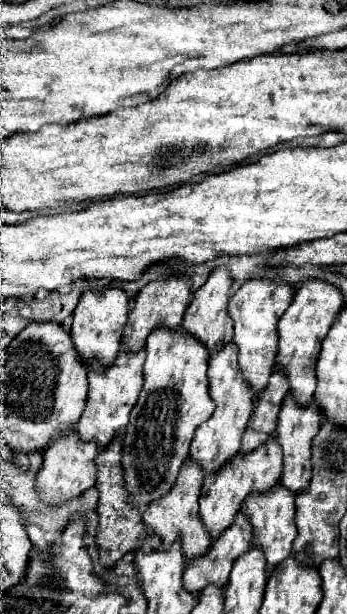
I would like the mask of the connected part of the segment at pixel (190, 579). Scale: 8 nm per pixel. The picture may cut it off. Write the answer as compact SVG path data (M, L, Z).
M240 510L236 516L234 516L234 522L210 544L208 552L190 560L186 564L186 572L184 572L184 580L186 580L186 588L190 588L194 594L198 594L206 584L218 584L218 586L226 586L228 582L228 574L230 574L230 568L234 564L234 560L238 556L242 556L244 552L248 552L250 548L250 542L252 542L252 524L250 524L250 518L246 516L244 510Z

